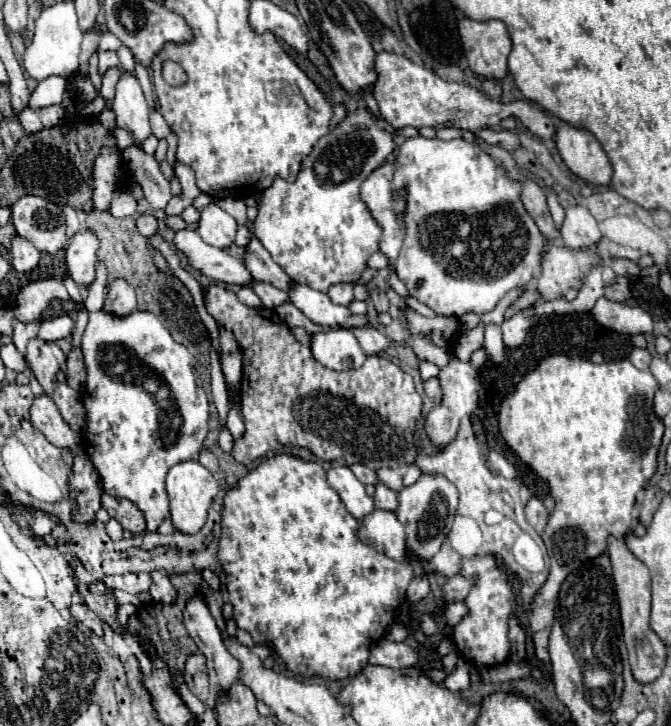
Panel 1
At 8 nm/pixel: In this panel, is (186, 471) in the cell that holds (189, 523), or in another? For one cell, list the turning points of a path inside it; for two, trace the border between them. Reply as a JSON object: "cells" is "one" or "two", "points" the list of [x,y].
{"cells":"one","points":[[195,514]]}

